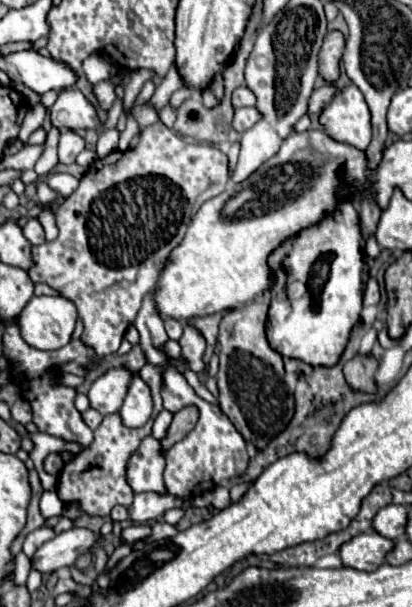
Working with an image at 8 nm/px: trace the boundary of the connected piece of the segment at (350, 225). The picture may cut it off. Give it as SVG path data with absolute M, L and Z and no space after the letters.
M341 198L333 212L277 246L267 262L273 274L269 344L285 358L299 358L311 366L333 366L345 350L351 328L359 322L363 280L369 274L357 208L349 198Z

